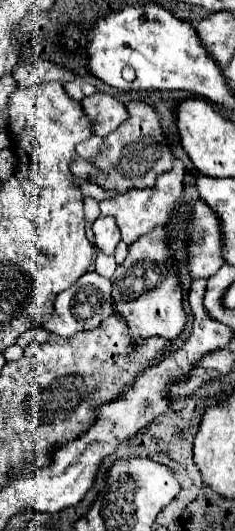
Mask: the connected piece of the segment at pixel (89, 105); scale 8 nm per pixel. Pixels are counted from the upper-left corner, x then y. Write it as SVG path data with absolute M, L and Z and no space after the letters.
M93 93L91 97L85 97L81 101L85 115L91 119L95 127L91 127L93 135L107 137L113 129L117 129L129 115L121 101L113 99L107 93Z

